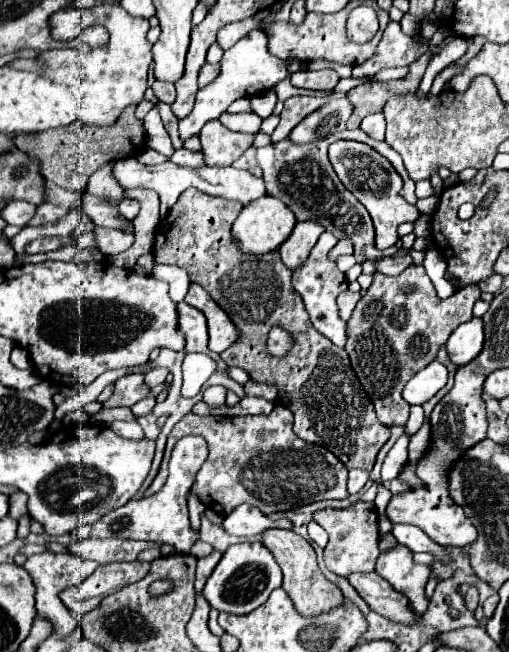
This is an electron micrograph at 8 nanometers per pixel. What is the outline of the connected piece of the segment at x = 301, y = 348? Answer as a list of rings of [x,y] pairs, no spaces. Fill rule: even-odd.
[[[192,187],[186,189],[156,229],[156,263],[186,269],[190,279],[204,287],[230,315],[242,339],[220,353],[222,361],[242,367],[254,381],[278,385],[278,397],[294,413],[294,433],[300,439],[326,447],[346,469],[360,467],[372,471],[378,451],[390,439],[390,427],[384,427],[376,419],[374,405],[352,371],[346,351],[334,347],[324,335],[314,331],[302,299],[292,289],[292,271],[280,261],[280,253],[246,255],[238,249],[230,227],[240,209],[242,203],[238,201],[210,197]],[[274,325],[288,331],[294,339],[292,349],[284,357],[266,353],[266,335]]]

